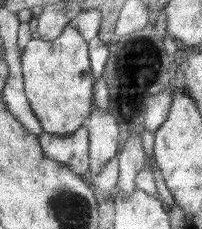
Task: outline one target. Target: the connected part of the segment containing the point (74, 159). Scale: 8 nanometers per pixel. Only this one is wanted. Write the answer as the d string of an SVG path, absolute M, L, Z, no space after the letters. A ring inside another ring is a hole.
M88 124L70 135L56 135L45 132L41 144L49 158L64 162L77 174L84 175L91 171L91 133Z

